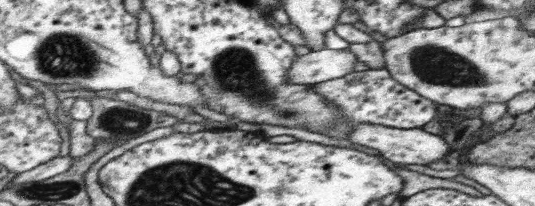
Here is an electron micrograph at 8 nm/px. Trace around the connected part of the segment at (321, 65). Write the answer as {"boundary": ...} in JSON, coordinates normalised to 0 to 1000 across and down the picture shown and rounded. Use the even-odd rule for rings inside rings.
{"boundary":[[[607,228],[604,243],[579,248],[555,267],[544,350],[536,354],[536,398],[563,413],[593,413],[598,398],[637,379],[662,340],[667,272],[652,238],[626,243]]]}

